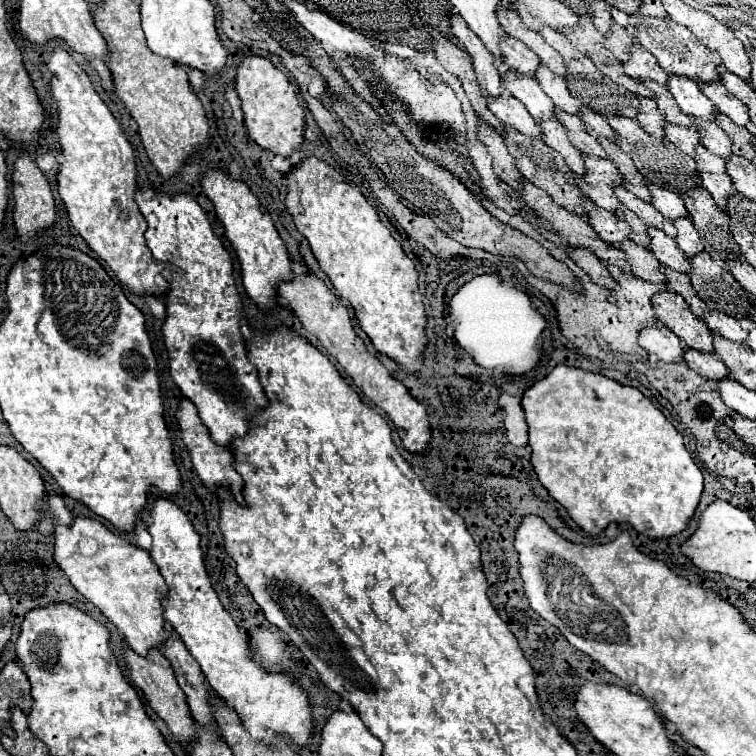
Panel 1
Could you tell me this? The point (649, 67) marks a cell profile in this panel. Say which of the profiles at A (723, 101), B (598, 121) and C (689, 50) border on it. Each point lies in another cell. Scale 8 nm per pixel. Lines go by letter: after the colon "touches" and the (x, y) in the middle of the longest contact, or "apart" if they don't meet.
A: apart
B: apart
C: touches (653, 56)

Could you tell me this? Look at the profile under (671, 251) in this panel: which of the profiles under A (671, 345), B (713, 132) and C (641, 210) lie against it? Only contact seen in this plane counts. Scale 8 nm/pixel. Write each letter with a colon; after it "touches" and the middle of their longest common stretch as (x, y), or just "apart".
A: apart
B: apart
C: touches (661, 230)

